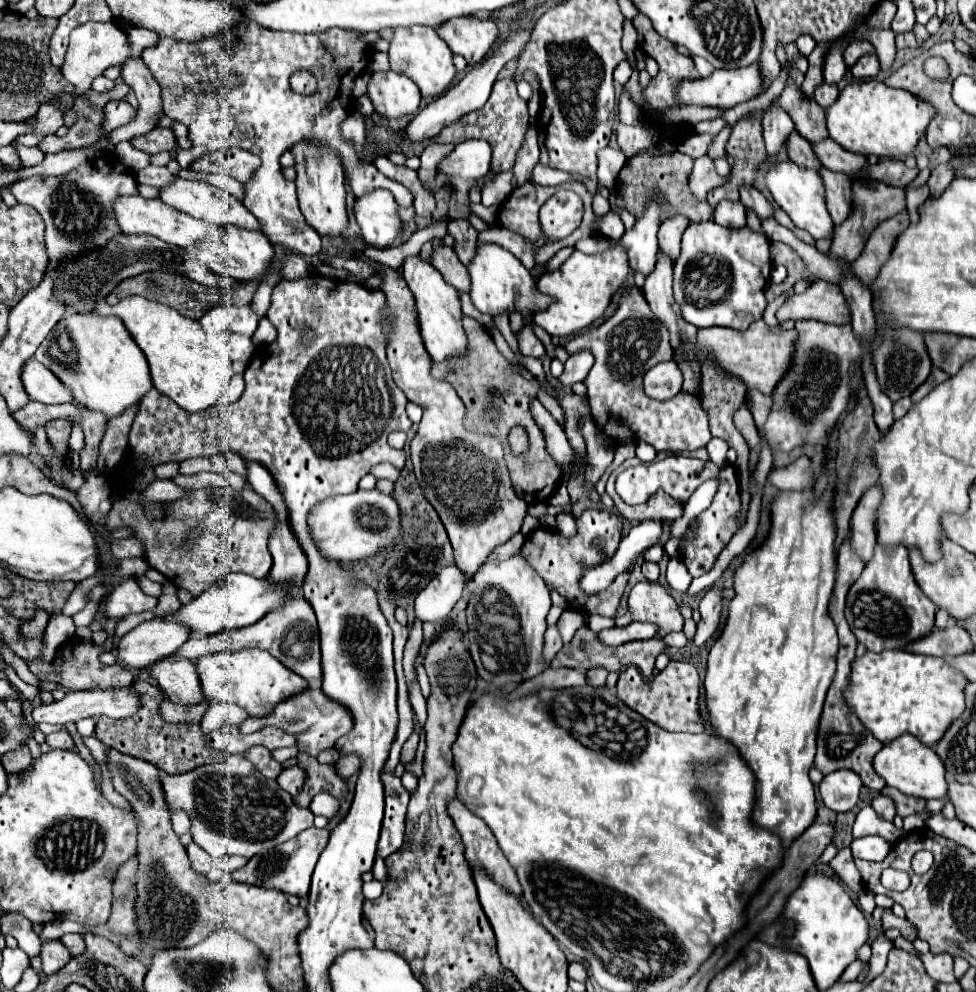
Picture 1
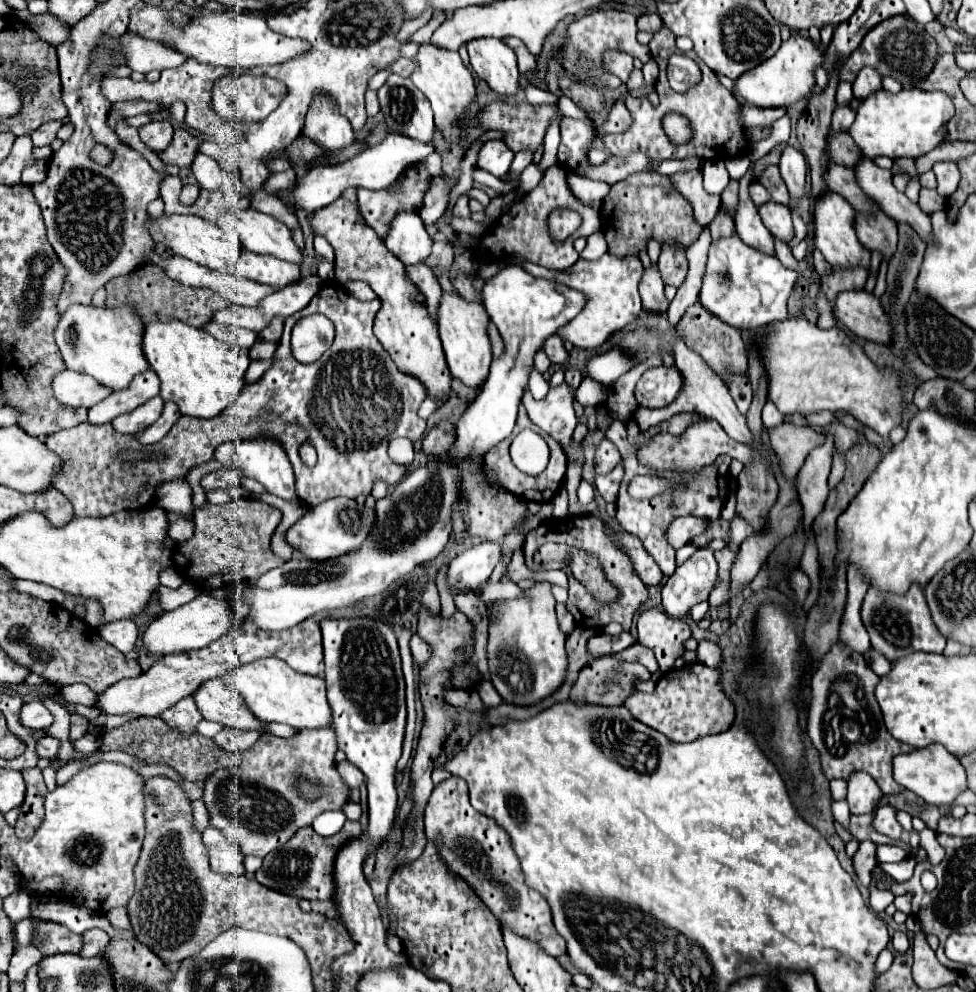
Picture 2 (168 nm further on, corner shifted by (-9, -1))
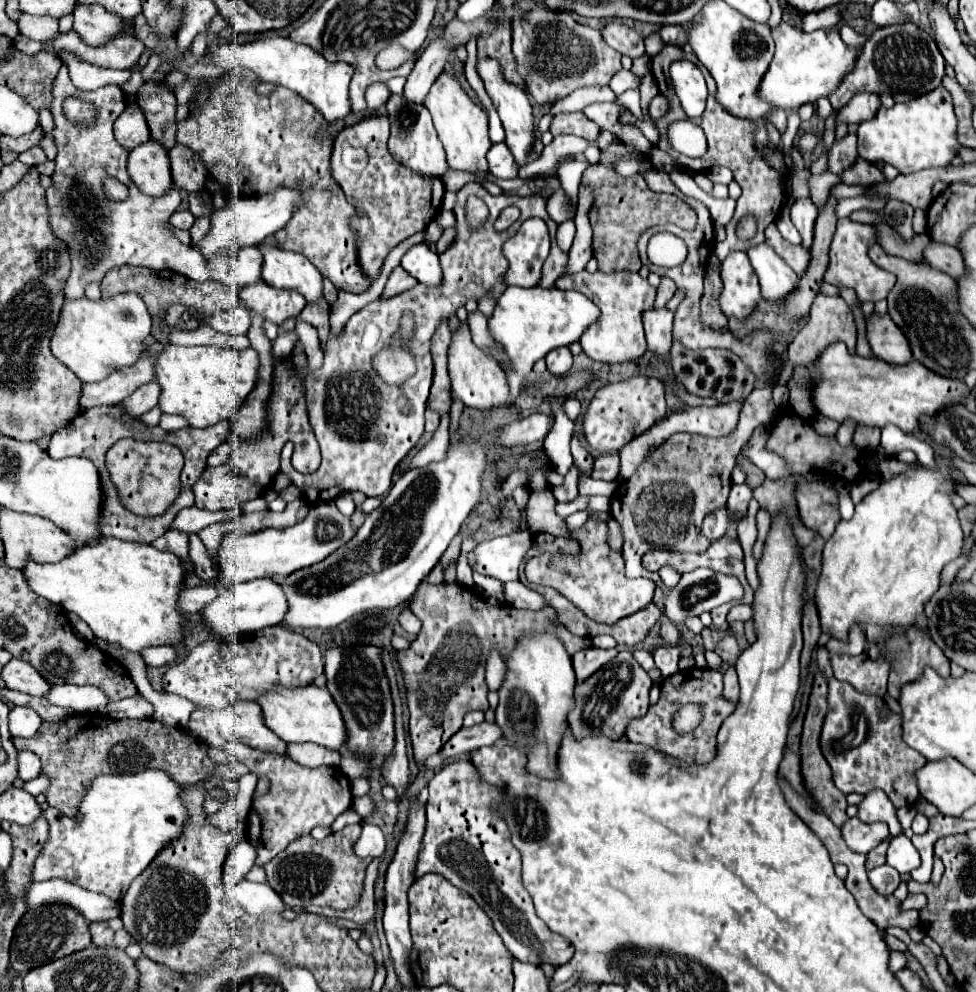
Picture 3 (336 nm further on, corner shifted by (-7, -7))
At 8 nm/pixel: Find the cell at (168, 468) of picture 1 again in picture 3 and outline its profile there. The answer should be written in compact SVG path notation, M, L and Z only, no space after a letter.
M195 532L189 534L189 558L191 558L191 562L195 566L195 574L199 574L199 578L213 580L213 578L219 576L217 568L213 566L211 558L205 552L205 546L203 546L201 538Z

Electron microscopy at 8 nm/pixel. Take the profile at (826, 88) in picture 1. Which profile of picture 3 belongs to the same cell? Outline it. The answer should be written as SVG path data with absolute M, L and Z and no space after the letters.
M847 134L841 140L835 140L829 150L829 170L833 174L841 174L847 170L857 158L857 136Z

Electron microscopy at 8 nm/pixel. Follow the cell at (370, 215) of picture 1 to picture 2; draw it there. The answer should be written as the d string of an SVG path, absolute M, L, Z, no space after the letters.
M401 212L393 220L385 246L403 262L403 264L421 264L431 256L431 244L419 214Z

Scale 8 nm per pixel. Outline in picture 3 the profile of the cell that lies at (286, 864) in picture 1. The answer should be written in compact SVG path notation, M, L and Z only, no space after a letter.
M361 824L347 826L339 832L333 832L325 840L315 840L309 834L303 834L299 840L291 842L283 852L279 852L271 862L265 864L265 874L267 874L267 884L281 896L281 900L287 906L299 906L305 908L307 904L313 906L333 906L335 910L347 910L355 906L359 900L361 888L363 888L363 878L365 878L365 868L371 862L371 858L357 858L353 852L353 844L361 834Z

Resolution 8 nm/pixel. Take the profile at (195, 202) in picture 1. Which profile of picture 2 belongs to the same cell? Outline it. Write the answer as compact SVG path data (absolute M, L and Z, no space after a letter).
M235 210L235 214L223 214L215 222L223 230L235 230L243 240L245 248L255 254L275 256L279 260L301 266L303 254L291 238L291 230L273 216L259 210Z

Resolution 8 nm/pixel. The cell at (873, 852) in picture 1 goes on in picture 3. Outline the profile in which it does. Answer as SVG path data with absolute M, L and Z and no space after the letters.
M905 834L891 838L889 850L887 850L887 864L895 868L899 874L907 874L921 864L917 848Z

